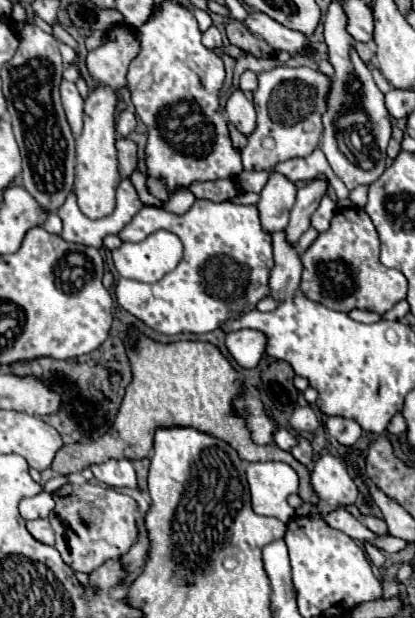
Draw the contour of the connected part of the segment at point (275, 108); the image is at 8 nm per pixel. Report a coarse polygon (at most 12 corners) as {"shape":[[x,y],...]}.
{"shape":[[308,67],[258,75],[246,171],[310,155],[330,77]]}

